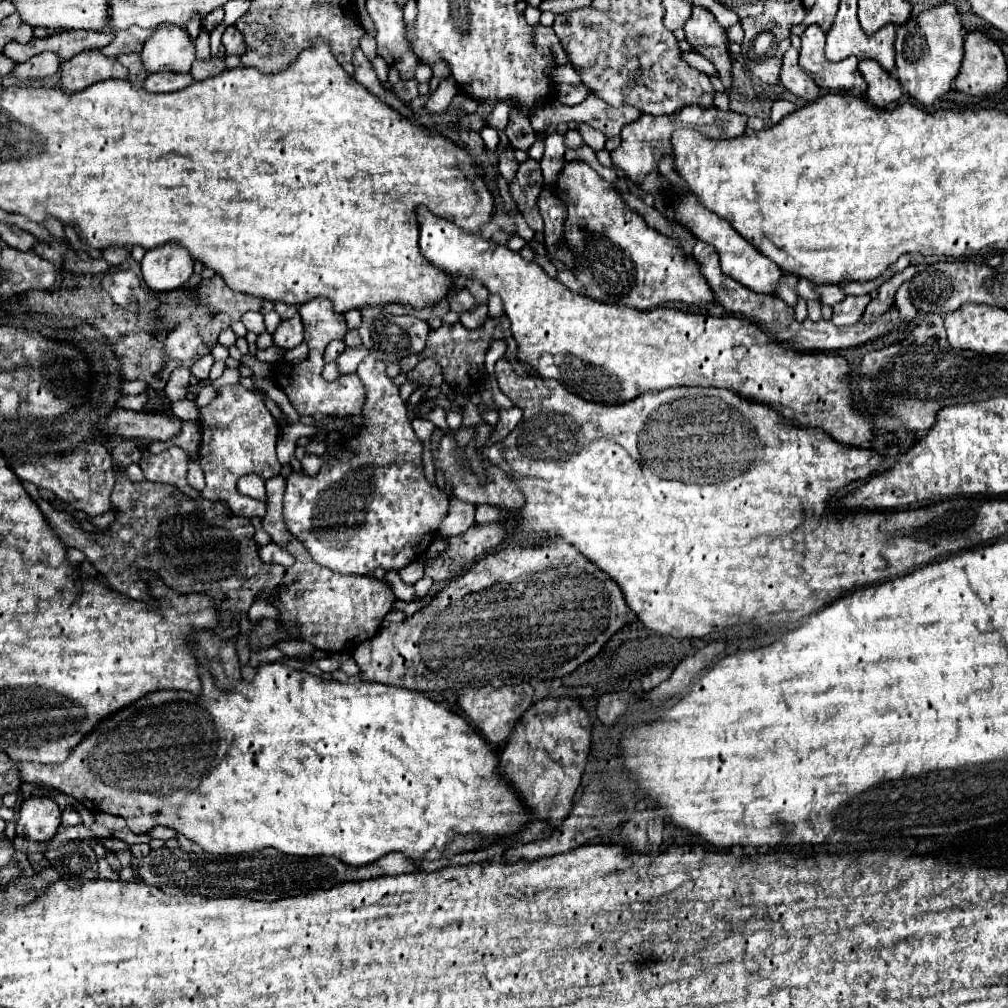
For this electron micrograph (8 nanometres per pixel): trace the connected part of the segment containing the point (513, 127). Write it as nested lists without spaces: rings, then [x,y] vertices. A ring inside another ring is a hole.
[[[523,113],[509,115],[509,125],[505,129],[505,135],[511,141],[511,147],[521,149],[521,151],[529,151],[529,147],[535,141],[535,131],[529,123],[529,117],[523,117]]]

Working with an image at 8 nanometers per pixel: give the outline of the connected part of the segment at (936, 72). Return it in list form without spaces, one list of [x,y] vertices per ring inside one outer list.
[[[945,3],[923,11],[917,19],[903,23],[897,29],[895,53],[897,53],[897,79],[901,87],[907,89],[911,97],[915,97],[921,105],[933,105],[941,95],[945,95],[951,87],[951,81],[959,73],[959,65],[963,59],[963,25],[959,13],[953,5]]]

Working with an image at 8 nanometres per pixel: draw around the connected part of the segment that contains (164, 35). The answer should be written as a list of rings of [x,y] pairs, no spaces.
[[[161,25],[145,41],[141,59],[149,73],[189,73],[191,63],[195,61],[195,45],[185,29],[175,29],[175,25]]]

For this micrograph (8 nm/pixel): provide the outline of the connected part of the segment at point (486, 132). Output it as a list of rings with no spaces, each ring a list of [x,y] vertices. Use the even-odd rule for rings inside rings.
[[[483,127],[483,129],[481,129],[481,137],[483,137],[483,141],[485,141],[485,147],[487,147],[489,151],[495,151],[495,147],[497,147],[497,143],[499,143],[499,133],[497,133],[495,129],[491,129],[491,127]]]

